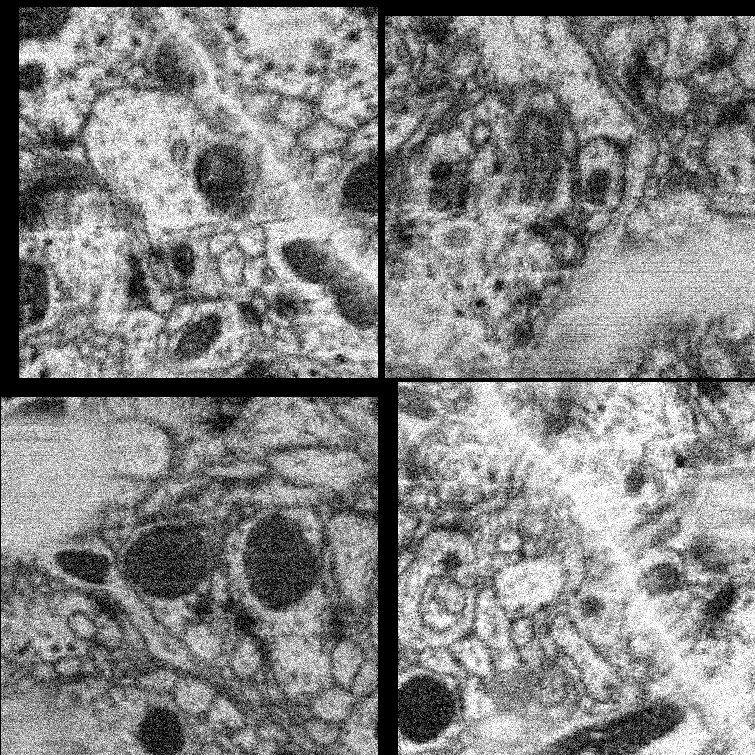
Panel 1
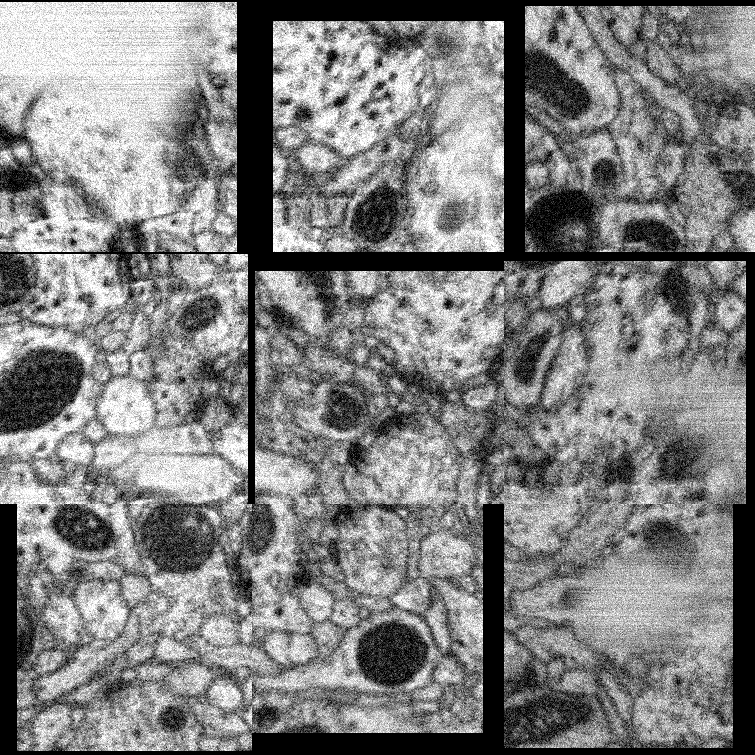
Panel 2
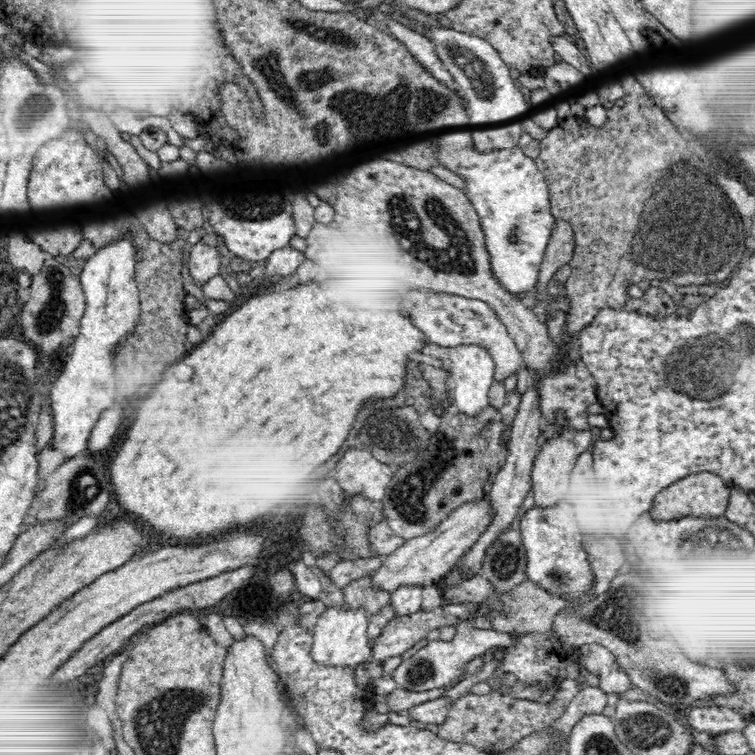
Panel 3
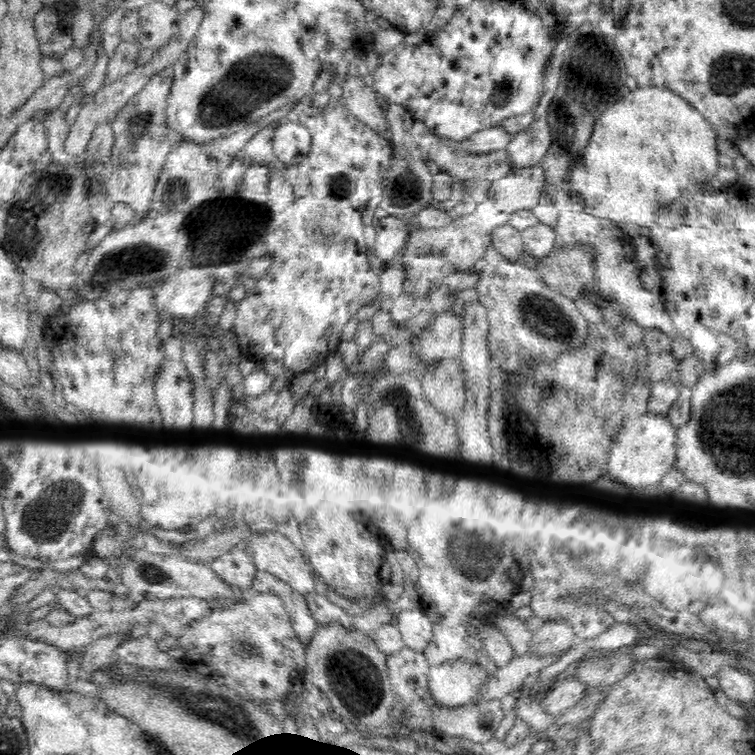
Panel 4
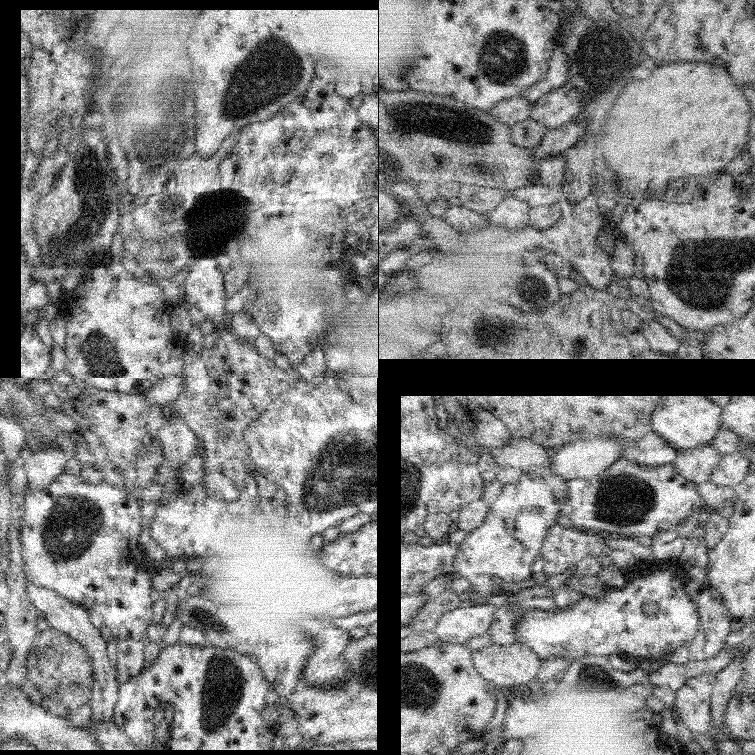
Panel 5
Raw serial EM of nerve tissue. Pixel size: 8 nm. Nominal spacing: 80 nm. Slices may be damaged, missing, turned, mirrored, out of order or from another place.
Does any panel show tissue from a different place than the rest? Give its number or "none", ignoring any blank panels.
3

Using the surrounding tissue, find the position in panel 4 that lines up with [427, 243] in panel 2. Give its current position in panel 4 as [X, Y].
[355, 208]

